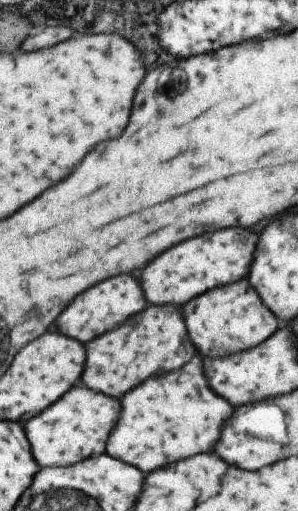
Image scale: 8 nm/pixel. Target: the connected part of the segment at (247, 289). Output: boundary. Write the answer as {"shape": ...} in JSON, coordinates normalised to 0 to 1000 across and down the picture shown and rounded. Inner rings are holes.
{"shape":[[[802,548],[685,571],[674,579],[634,587],[614,603],[614,626],[628,654],[654,681],[695,701],[758,699],[829,683],[846,683],[896,665],[943,638],[936,626],[903,611],[876,591],[852,564],[829,548]]]}

